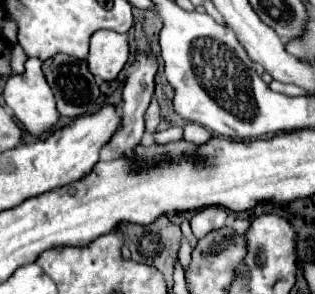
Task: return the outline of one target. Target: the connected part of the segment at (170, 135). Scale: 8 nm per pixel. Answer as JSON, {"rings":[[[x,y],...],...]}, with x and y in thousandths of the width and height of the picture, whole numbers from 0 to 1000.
{"rings":[[[540,432],[517,446],[489,449],[476,463],[498,490],[530,490],[543,480],[578,473],[581,446],[559,432]]]}

